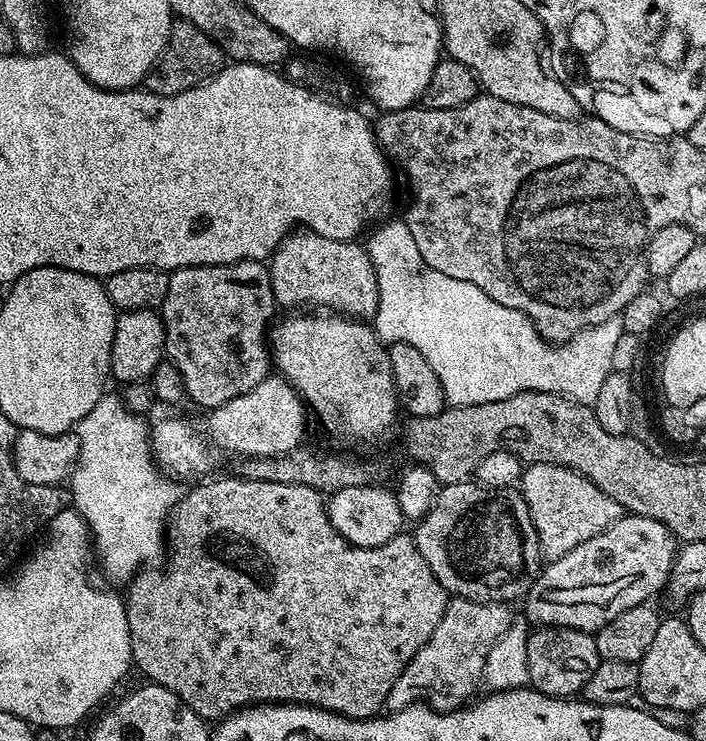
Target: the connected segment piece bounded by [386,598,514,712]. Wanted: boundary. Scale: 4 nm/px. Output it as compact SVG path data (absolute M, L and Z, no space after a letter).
M449 599L442 622L430 634L430 642L414 654L414 658L398 674L386 705L388 712L409 708L412 704L424 704L436 712L454 712L465 702L473 699L472 691L481 687L486 666L486 654L506 634L512 625L513 613L508 613L509 605L483 604L477 600Z

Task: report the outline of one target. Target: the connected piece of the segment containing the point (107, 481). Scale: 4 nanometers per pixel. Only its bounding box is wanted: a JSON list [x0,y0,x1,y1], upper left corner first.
[70,394,182,586]

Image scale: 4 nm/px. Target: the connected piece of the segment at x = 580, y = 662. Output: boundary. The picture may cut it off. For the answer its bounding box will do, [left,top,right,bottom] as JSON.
[527,625,600,699]

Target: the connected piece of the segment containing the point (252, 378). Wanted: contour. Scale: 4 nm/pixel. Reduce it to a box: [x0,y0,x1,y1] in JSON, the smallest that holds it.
[158,260,278,410]

